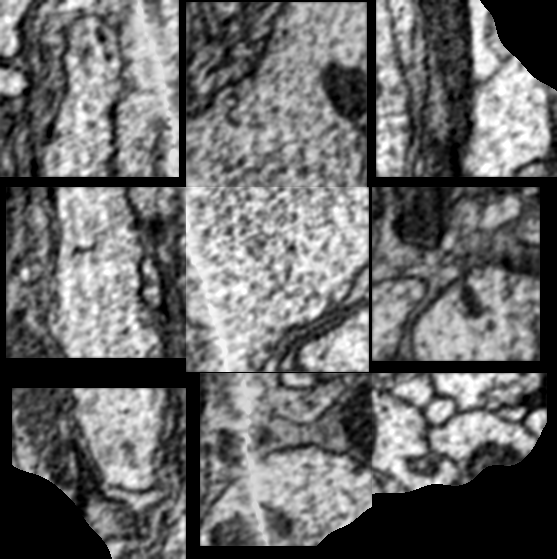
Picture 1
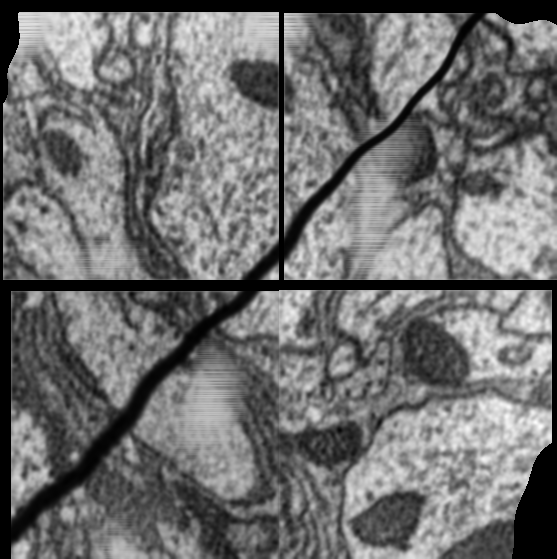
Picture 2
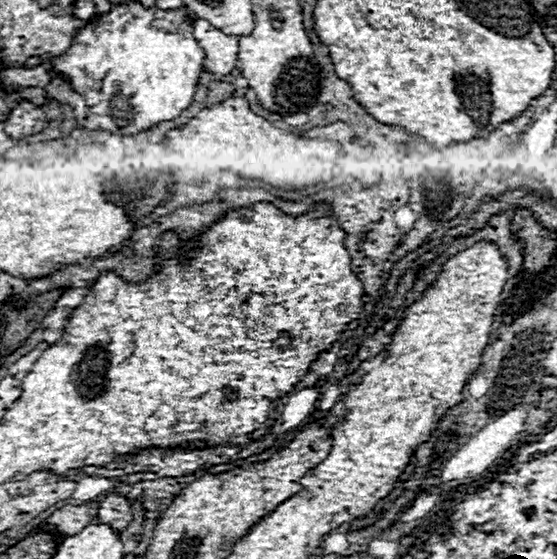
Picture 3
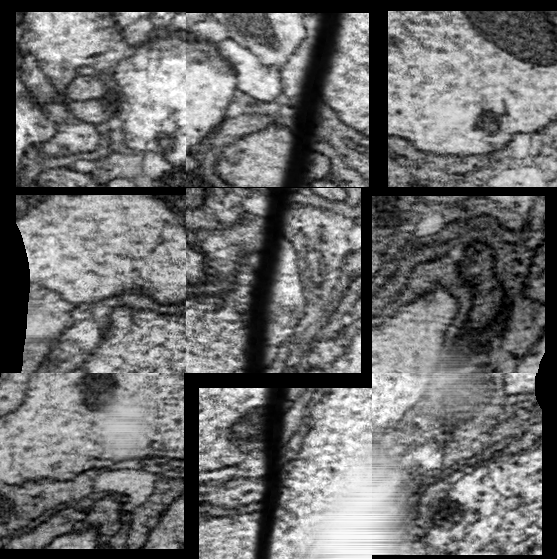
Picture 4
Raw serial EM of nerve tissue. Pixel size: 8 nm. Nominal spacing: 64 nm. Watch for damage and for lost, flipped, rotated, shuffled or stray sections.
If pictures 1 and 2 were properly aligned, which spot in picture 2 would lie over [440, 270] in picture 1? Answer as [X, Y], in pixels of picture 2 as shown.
[450, 175]

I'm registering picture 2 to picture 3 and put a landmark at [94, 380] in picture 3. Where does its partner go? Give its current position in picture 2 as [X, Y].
[243, 78]

